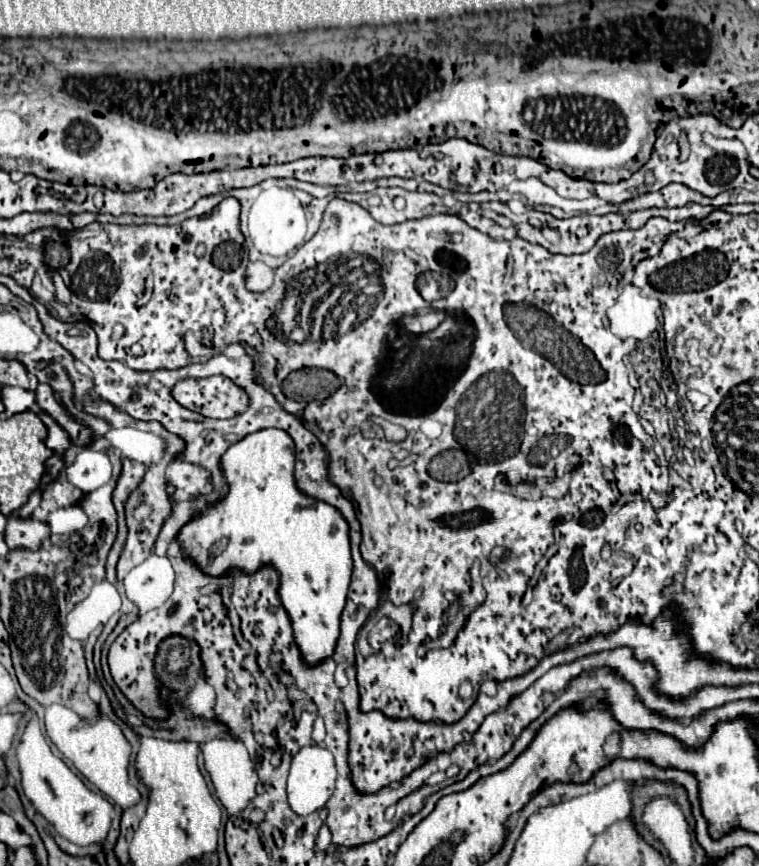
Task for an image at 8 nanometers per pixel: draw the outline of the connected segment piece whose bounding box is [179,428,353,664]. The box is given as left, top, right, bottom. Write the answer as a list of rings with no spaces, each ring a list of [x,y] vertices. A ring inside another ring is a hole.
[[[263,428],[261,432],[253,432],[231,444],[221,460],[223,474],[229,484],[225,500],[215,506],[207,506],[207,510],[185,524],[179,532],[179,546],[209,576],[223,576],[229,568],[239,568],[251,574],[263,564],[275,566],[281,576],[279,598],[291,618],[295,640],[305,662],[317,664],[333,654],[339,638],[339,622],[345,608],[353,568],[349,524],[341,512],[337,512],[337,508],[325,504],[323,500],[311,498],[297,488],[293,478],[293,462],[295,444],[281,428]]]

